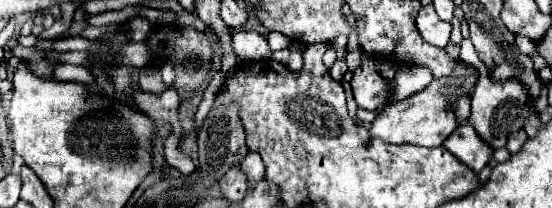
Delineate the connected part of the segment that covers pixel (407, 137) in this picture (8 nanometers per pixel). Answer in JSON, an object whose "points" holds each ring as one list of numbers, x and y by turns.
{"points":[[459,62,453,70,453,76,447,76,447,78,439,78,439,80,433,80,427,88,411,94,409,98,401,100,401,102,393,102,389,106,385,106,371,130,373,130,373,136,375,138,381,138,389,144,417,144,417,146,441,146,445,142,445,138,459,128,459,122,457,122,457,116,453,112,453,106,455,102,461,98,461,96,471,96,473,90,475,90,475,80,477,80,477,68,467,64,467,62]]}

